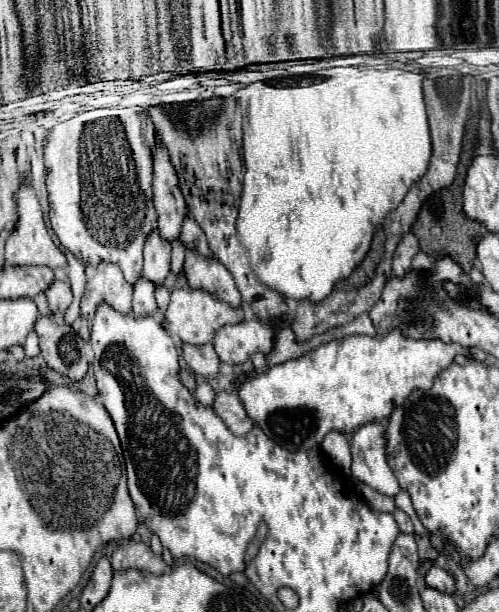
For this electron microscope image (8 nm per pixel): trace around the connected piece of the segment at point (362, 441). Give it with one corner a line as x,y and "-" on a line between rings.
379,423
361,425
351,439
351,455
353,455
353,481
367,483
375,491
395,497
401,489
397,477
387,465
387,457
383,453
385,447
385,429

